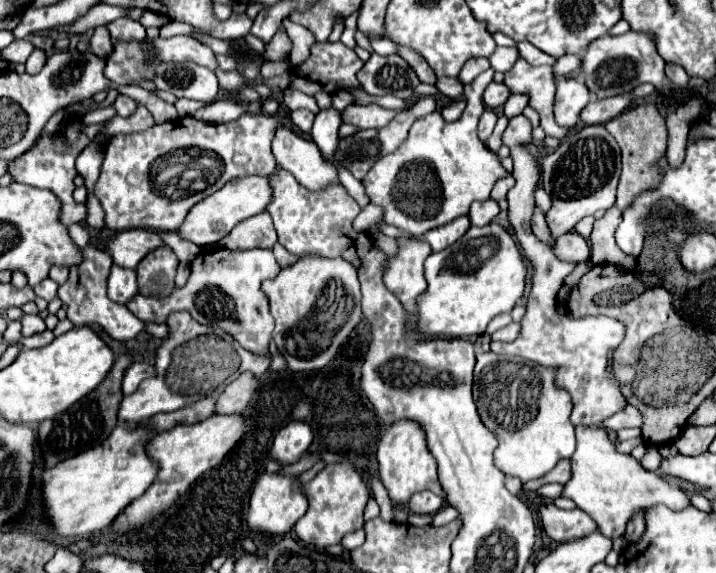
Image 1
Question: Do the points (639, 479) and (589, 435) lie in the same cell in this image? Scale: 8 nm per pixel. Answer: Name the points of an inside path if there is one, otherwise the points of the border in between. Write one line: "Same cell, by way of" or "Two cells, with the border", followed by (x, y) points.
Same cell, by way of (608, 466)

